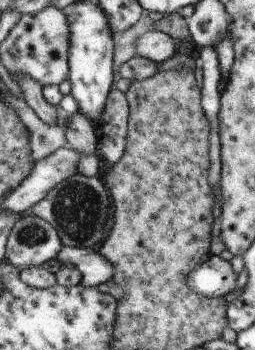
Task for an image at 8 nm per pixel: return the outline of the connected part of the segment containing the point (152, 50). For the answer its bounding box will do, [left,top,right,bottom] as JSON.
[135,28,177,64]

